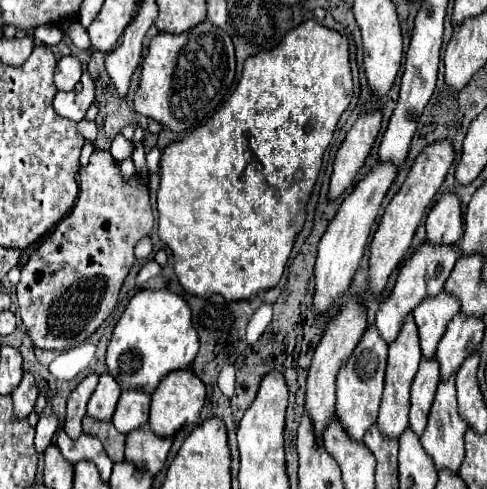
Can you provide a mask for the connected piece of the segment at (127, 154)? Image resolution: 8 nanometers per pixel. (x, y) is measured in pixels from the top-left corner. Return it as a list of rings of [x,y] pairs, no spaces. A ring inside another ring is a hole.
[[[122,134],[118,135],[110,147],[110,153],[119,163],[125,159],[132,158],[134,146]]]

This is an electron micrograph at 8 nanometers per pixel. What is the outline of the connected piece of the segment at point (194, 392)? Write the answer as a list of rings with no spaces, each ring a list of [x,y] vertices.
[[[180,369],[168,373],[152,393],[152,405],[150,405],[150,429],[154,433],[160,433],[160,437],[172,437],[178,429],[184,425],[196,423],[200,409],[206,401],[206,389],[204,383],[190,371],[190,369]]]

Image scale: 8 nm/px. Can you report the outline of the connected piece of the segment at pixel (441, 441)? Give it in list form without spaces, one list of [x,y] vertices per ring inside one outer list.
[[[452,373],[452,377],[448,379],[440,379],[438,381],[438,389],[436,389],[436,397],[428,415],[428,425],[420,437],[424,449],[428,451],[428,455],[434,459],[436,469],[448,467],[450,471],[458,473],[460,471],[460,461],[464,459],[464,431],[468,429],[466,421],[460,417],[458,413],[458,401],[456,401],[456,373]]]

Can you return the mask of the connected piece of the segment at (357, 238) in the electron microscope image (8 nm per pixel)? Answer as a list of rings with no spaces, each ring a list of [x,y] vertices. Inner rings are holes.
[[[378,163],[364,179],[360,179],[350,195],[342,201],[338,213],[330,221],[326,233],[320,239],[318,245],[318,259],[316,259],[316,295],[314,305],[318,313],[324,313],[338,297],[342,297],[352,281],[352,275],[364,255],[364,247],[372,229],[372,223],[378,215],[380,203],[390,189],[392,181],[396,179],[396,165],[390,163]]]

